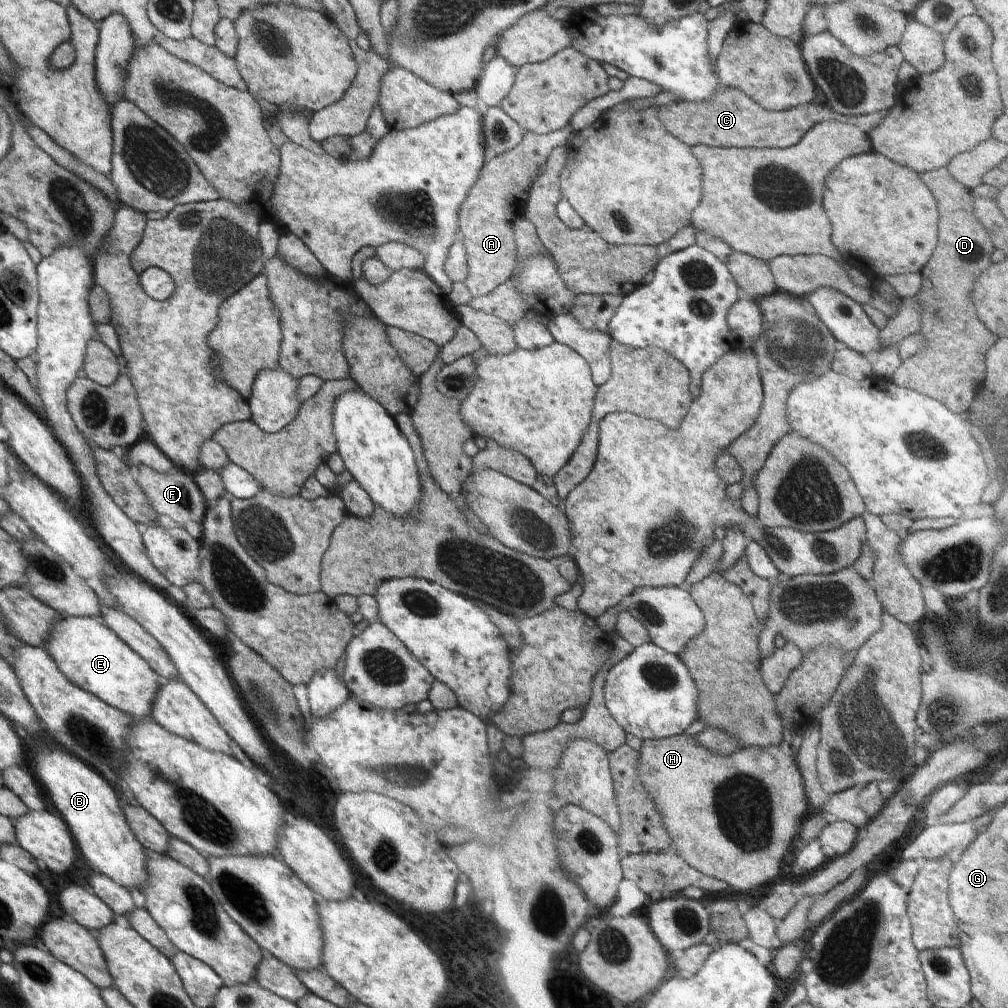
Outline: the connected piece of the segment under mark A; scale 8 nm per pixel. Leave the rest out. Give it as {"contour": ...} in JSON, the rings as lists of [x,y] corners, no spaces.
{"contour":[[[569,124],[544,134],[525,130],[518,146],[504,154],[486,158],[459,212],[459,238],[466,249],[468,269],[463,283],[473,297],[492,293],[513,276],[518,258],[513,223],[525,214],[525,197],[531,183],[540,174],[540,166],[547,162],[551,150],[566,146],[577,134]]]}

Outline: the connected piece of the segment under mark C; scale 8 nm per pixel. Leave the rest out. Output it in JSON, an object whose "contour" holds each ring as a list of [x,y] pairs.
{"contour":[[[726,87],[721,91],[717,91],[707,101],[701,103],[680,103],[670,102],[668,105],[659,108],[657,116],[662,121],[664,128],[673,134],[678,140],[681,140],[689,147],[696,145],[704,145],[707,147],[744,147],[752,149],[785,149],[794,146],[803,136],[806,131],[816,123],[824,121],[838,121],[857,126],[866,134],[873,131],[877,126],[880,126],[882,119],[886,116],[887,110],[881,110],[874,114],[856,115],[849,117],[841,115],[835,110],[832,110],[828,104],[816,106],[814,103],[805,104],[799,107],[789,108],[783,111],[767,111],[757,102],[754,102],[747,94],[741,90]]]}

